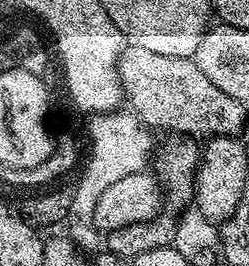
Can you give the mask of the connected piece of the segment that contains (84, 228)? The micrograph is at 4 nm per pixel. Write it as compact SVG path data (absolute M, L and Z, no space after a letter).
M130 110L95 114L88 120L91 120L87 124L87 132L91 135L91 153L87 156L83 177L80 178L79 185L74 185L71 193L71 205L67 220L69 225L71 224L69 235L80 249L95 250L101 244L100 237L93 227L97 202L101 202L101 194L105 194L105 190L109 190L109 186L113 186L113 182L121 182L121 178L129 178L129 174L137 174L148 167L147 159L151 156L153 132Z

